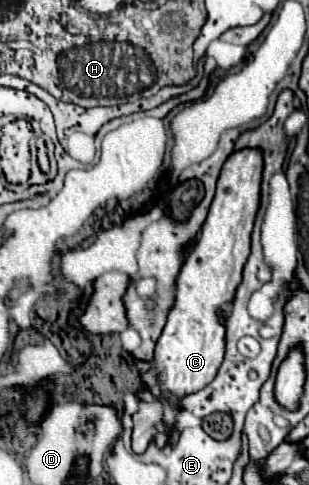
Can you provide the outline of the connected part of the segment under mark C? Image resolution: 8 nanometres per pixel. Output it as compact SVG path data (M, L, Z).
M239 149L229 155L225 161L225 167L221 169L217 191L209 209L209 215L203 223L201 237L193 245L187 261L181 267L181 273L177 277L177 291L175 291L175 303L173 309L167 315L167 323L163 327L163 333L155 347L155 373L161 389L169 389L169 393L161 393L159 399L153 403L139 403L139 411L133 415L133 451L143 453L149 445L149 441L155 435L155 421L163 421L163 407L171 401L181 399L187 393L195 393L203 389L207 383L211 383L223 363L225 355L225 305L235 299L235 291L243 279L243 267L249 257L249 237L253 231L255 215L259 209L261 199L261 179L263 179L263 151L261 149Z

